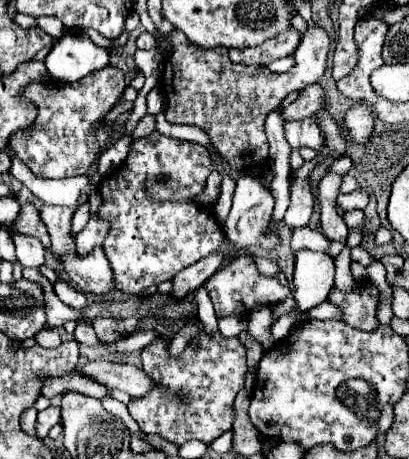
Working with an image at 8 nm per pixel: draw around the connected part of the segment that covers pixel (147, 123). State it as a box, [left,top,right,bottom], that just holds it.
[132,114,156,142]

